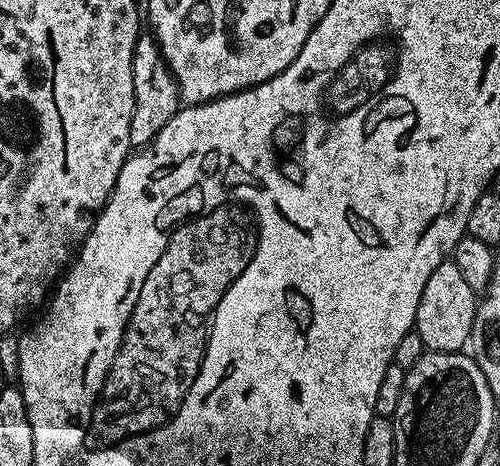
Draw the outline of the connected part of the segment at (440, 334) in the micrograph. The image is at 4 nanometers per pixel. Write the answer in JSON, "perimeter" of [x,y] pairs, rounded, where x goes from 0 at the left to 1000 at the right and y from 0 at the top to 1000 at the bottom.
{"perimeter":[[[910,560],[884,562],[874,575],[866,575],[866,592],[858,592],[850,607],[850,627],[842,627],[830,672],[828,715],[842,721],[856,753],[880,751],[892,760],[924,753],[940,736],[952,663],[954,627],[938,618],[938,607],[922,594]]]}

